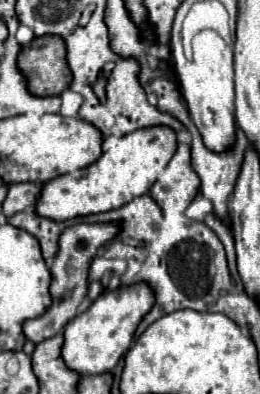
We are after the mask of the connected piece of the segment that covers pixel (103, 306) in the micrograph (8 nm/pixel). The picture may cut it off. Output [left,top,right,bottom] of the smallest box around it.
[62,283,152,375]

